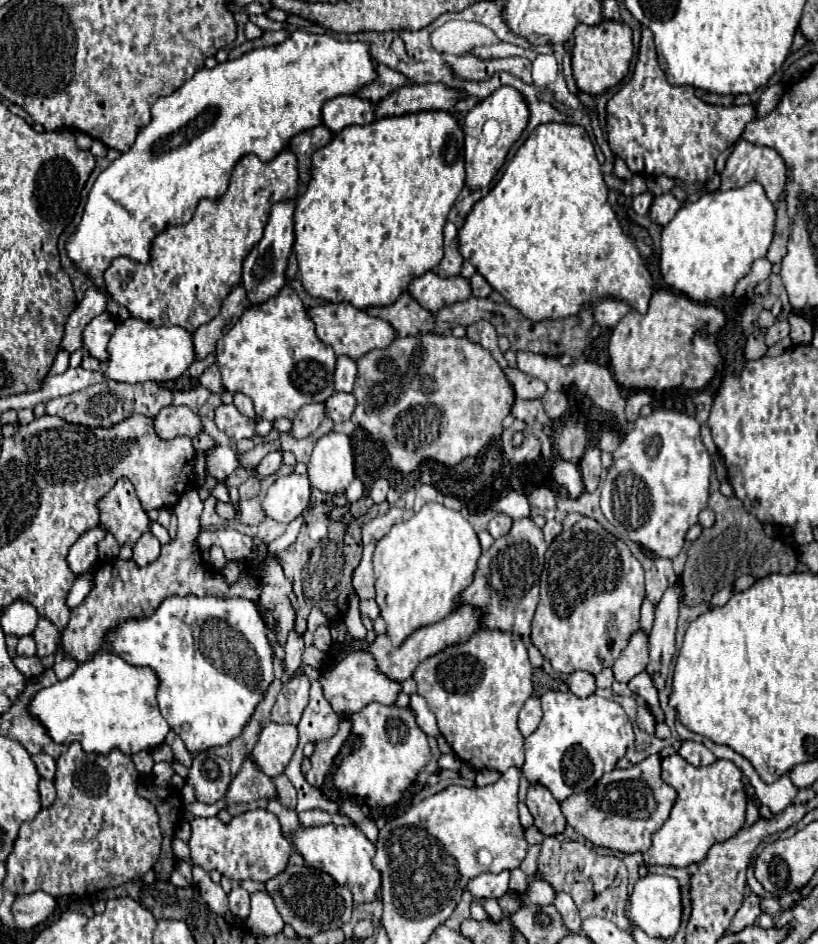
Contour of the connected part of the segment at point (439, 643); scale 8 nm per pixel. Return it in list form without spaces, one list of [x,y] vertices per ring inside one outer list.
[[[460,607],[454,613],[450,613],[446,619],[442,619],[434,625],[416,629],[400,647],[394,647],[388,635],[376,635],[376,639],[368,645],[368,653],[376,659],[376,667],[380,673],[388,675],[388,679],[396,679],[396,683],[404,683],[412,675],[412,671],[416,669],[416,665],[420,661],[442,651],[448,645],[466,641],[478,627],[480,627],[480,613],[474,607]]]

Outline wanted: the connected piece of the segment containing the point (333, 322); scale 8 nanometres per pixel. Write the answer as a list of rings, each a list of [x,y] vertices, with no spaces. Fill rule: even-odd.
[[[324,303],[318,307],[308,309],[308,315],[312,317],[316,325],[316,335],[322,343],[330,345],[336,355],[348,355],[352,359],[360,359],[372,349],[384,349],[390,345],[390,341],[396,337],[392,325],[388,321],[382,321],[378,317],[370,317],[368,313],[352,307],[350,303]]]

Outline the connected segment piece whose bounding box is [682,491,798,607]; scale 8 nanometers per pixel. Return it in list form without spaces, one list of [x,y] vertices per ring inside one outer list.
[[[720,491],[710,495],[708,507],[716,513],[716,523],[710,529],[704,529],[702,535],[690,545],[688,561],[682,571],[682,589],[684,605],[696,607],[708,603],[714,593],[732,585],[742,575],[766,577],[770,573],[794,573],[798,565],[798,553],[792,545],[784,543],[778,537],[768,537],[762,529],[762,523],[744,509],[740,499],[724,497]]]

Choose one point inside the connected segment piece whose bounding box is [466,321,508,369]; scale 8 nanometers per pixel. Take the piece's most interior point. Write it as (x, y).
(483, 333)

